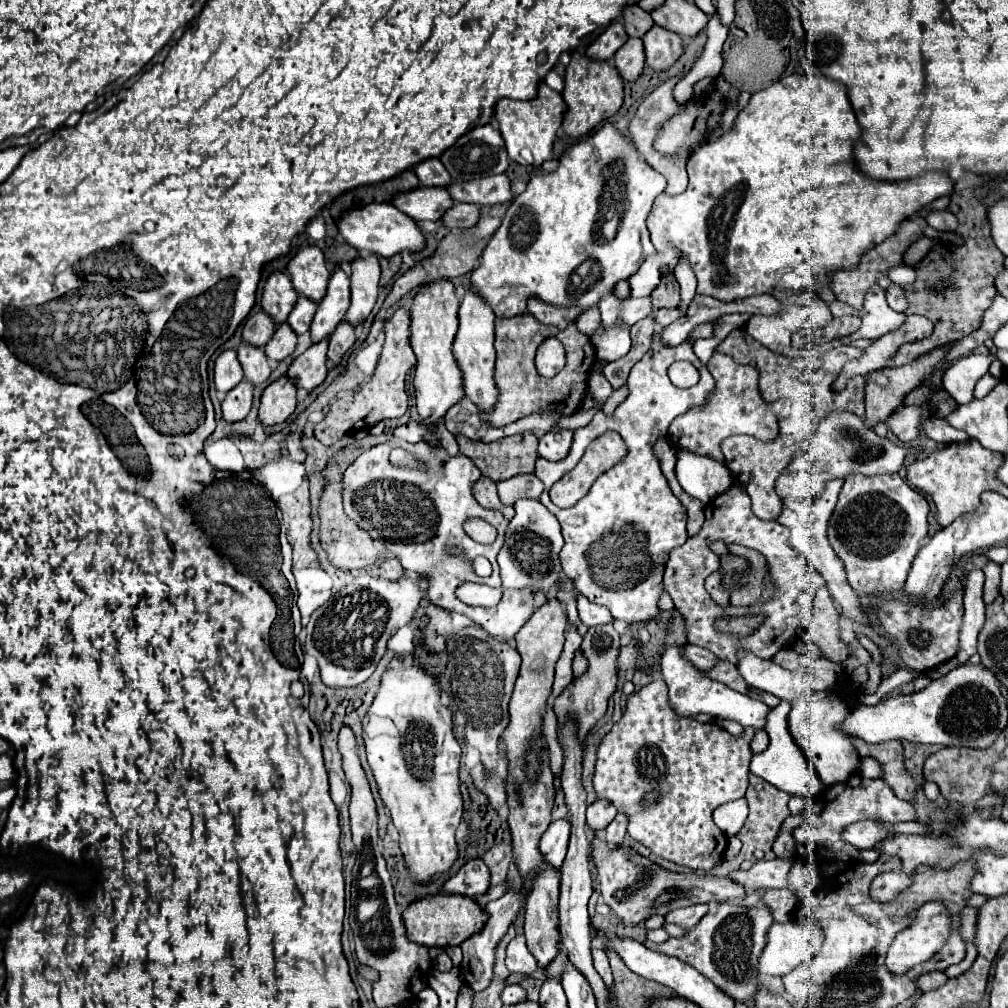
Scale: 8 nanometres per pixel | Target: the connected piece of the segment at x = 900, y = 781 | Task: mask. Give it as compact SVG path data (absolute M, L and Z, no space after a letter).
M850 737L860 756L872 756L880 762L882 780L894 790L894 794L902 800L912 800L916 792L916 780L904 770L904 756L902 756L902 742L900 740L886 740L878 744L868 744L863 740Z

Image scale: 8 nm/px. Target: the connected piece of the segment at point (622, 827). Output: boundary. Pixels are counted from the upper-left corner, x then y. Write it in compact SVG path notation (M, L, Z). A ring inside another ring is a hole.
M620 812L604 830L604 838L608 844L616 846L616 844L622 844L624 842L624 836L626 836L626 826L628 826L628 816L624 812Z

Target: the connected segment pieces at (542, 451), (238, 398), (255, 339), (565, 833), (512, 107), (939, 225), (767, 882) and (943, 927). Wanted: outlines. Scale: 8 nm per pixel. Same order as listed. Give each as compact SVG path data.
M550 430L540 438L538 444L538 456L548 460L562 460L568 454L568 448L572 444L574 430Z
M242 380L236 388L232 388L232 392L228 392L226 398L222 400L224 420L228 422L244 420L252 408L252 392L254 392L254 384L250 384L248 380Z
M256 312L252 316L246 318L244 322L244 328L242 328L242 338L248 342L248 344L254 344L254 346L264 346L272 334L276 330L276 324L274 324L274 318L266 312Z
M562 818L562 820L550 822L548 830L544 832L540 840L540 852L554 868L562 866L566 848L568 848L568 840L570 840L570 820Z
M546 82L538 84L536 98L532 98L528 102L518 102L512 98L498 100L498 104L494 106L494 120L498 122L498 128L500 128L502 138L506 142L506 150L508 150L510 160L518 162L518 164L526 164L524 158L520 156L522 148L528 148L532 152L536 166L540 166L544 160L550 160L552 158L552 144L556 138L556 130L562 124L564 110L566 110L566 104L562 100L562 94L558 94L550 86L546 86Z
M936 210L926 216L926 222L936 230L956 230L958 220L950 210Z
M758 860L750 870L732 870L728 878L740 886L744 886L746 894L758 888L786 888L788 872L792 868L790 860Z
M928 902L928 904L920 906L914 914L912 924L900 932L900 938L894 938L894 942L888 950L888 956L886 956L886 968L892 974L904 974L910 968L914 968L916 964L930 960L942 948L942 944L948 940L948 932L950 932L948 910L944 906L940 906L936 902Z

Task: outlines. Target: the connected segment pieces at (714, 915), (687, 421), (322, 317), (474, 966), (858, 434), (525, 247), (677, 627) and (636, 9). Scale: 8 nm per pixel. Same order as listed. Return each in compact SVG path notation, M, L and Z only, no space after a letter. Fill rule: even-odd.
M718 902L716 908L704 914L700 922L692 926L684 936L668 938L662 944L646 940L644 946L688 962L730 998L738 1002L752 1002L760 986L758 958L766 946L766 932L772 922L772 908L766 904L750 908L740 902Z
M714 352L708 370L716 380L716 388L708 394L706 402L702 406L690 408L686 414L678 416L670 424L670 440L678 446L678 450L686 448L702 456L716 458L724 462L722 456L722 440L732 434L752 434L760 440L772 440L778 434L778 416L790 414L790 404L786 400L778 400L770 406L764 406L758 390L758 370L752 366L736 364L730 356Z
M336 264L328 282L328 290L324 298L318 302L318 310L310 326L312 342L328 338L332 330L336 330L336 326L344 320L348 306L350 306L350 276L340 264Z
M524 890L518 894L518 892L506 892L500 900L494 900L486 906L486 914L488 914L488 920L486 924L482 926L480 932L472 934L468 940L464 940L462 944L462 952L464 952L464 962L460 964L460 972L464 976L464 982L474 990L474 992L480 992L484 990L490 980L492 980L492 966L494 966L494 948L496 944L500 942L500 938L506 934L508 926L514 922L516 914L518 914L518 908L524 904Z
M830 412L820 420L818 428L810 438L800 442L788 466L780 472L776 480L776 494L790 510L810 510L812 500L820 496L824 484L834 478L846 478L850 474L886 474L898 472L904 458L914 454L914 448L906 448L904 444L896 444L888 438L880 438L872 428L864 424L864 420L852 412Z
M612 122L604 124L598 132L594 132L594 134L588 136L586 140L580 140L580 142L568 146L568 150L560 156L558 168L556 168L554 172L544 174L544 176L532 176L530 182L528 182L528 186L526 186L526 190L524 190L520 196L514 198L514 202L510 204L508 212L504 214L504 220L502 220L500 228L496 230L496 234L490 238L490 242L486 244L486 248L484 248L484 252L482 252L482 264L472 272L472 286L474 286L474 290L494 308L494 314L500 316L500 318L510 318L510 316L524 314L524 312L526 312L526 310L524 310L524 300L530 298L530 296L536 296L536 298L540 298L540 300L544 300L544 302L550 302L550 304L556 304L556 306L580 306L580 308L588 308L588 306L598 304L598 308L600 308L600 312L602 312L602 326L606 328L606 334L608 334L608 336L614 336L616 332L628 332L628 328L630 328L634 322L651 314L653 305L649 297L618 300L616 296L612 296L612 288L614 288L614 284L616 284L618 280L626 280L636 268L640 268L642 258L646 258L646 256L644 256L644 246L642 246L642 234L640 234L640 230L642 230L644 224L646 224L646 218L648 218L648 214L650 214L650 210L652 210L654 198L656 198L658 194L662 194L664 188L666 188L666 178L664 178L658 170L654 170L654 168L640 156L640 152L636 150L634 142L630 140L630 136L622 134ZM618 318L624 320L624 324L626 324L628 328L616 328Z
M674 610L674 622L668 626L668 634L666 634L666 650L662 654L662 678L668 684L668 696L670 696L670 704L676 710L676 714L680 716L690 716L690 714L710 714L710 716L722 716L726 720L734 720L742 726L754 726L756 730L766 726L766 716L770 712L770 708L760 702L760 700L752 700L746 694L740 694L720 682L714 682L706 676L702 676L702 672L698 668L694 668L688 660L684 660L678 652L678 648L682 644L686 644L686 632L684 632L684 622L682 616Z
M628 4L624 6L622 10L622 22L624 22L624 28L626 28L626 34L628 36L642 36L654 22L652 18L648 16L648 12L644 12L640 6L636 4Z

